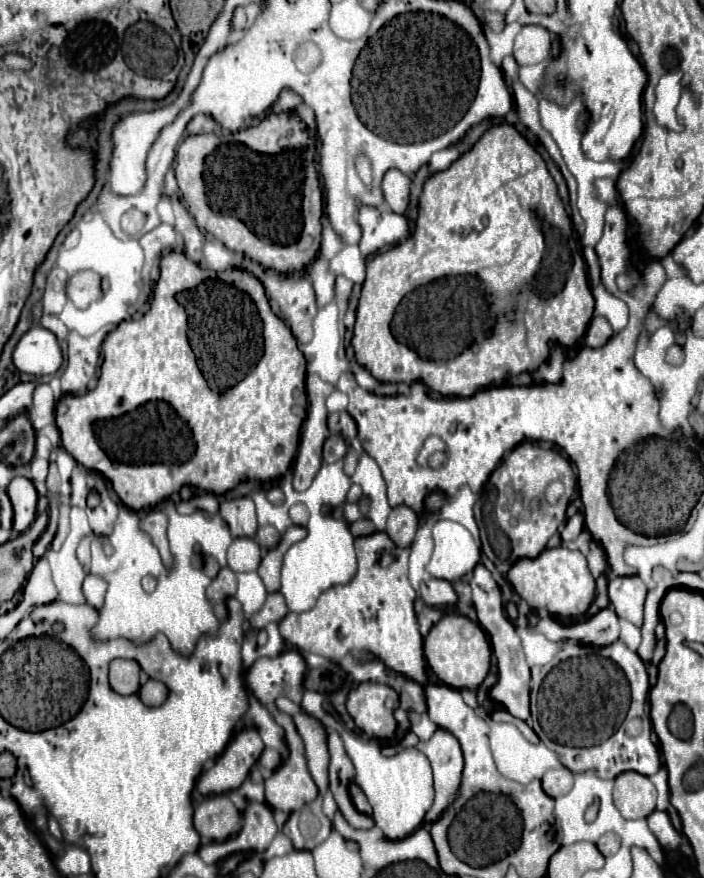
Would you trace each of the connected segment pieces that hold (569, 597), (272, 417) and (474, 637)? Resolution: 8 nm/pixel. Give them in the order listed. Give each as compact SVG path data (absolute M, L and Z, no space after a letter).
M563 545L541 551L537 559L519 559L507 573L507 579L531 609L547 609L555 617L581 617L595 599L595 577L589 571L585 555Z
M169 253L161 259L161 277L151 299L151 309L139 321L123 321L105 337L97 387L81 397L65 395L65 399L57 403L55 419L63 449L83 467L105 475L125 507L133 511L149 509L163 503L183 485L223 495L239 481L275 483L283 477L283 473L287 473L287 469L291 469L299 447L301 423L307 415L305 357L299 351L289 327L271 311L261 281L239 269L239 291L251 297L259 319L263 321L261 341L253 343L251 351L255 355L255 369L241 379L241 391L239 325L231 325L237 323L237 285L231 285L231 269L217 271L207 279L207 273L183 253Z
M449 615L441 619L425 637L425 659L433 673L453 689L479 689L491 667L491 647L481 627L461 615Z

